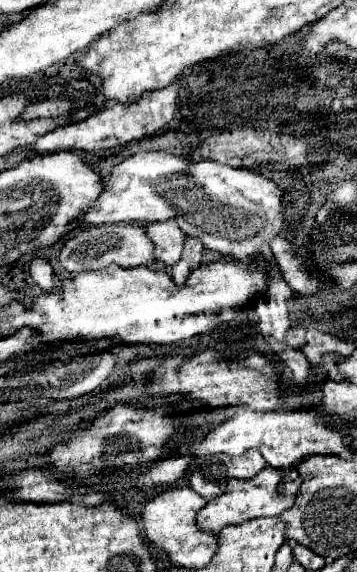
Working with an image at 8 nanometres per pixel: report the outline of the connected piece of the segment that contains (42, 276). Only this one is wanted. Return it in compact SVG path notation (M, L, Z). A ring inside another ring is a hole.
M40 257L32 259L30 261L30 275L32 275L34 283L44 291L52 291L56 287L52 265L46 259L40 259Z

